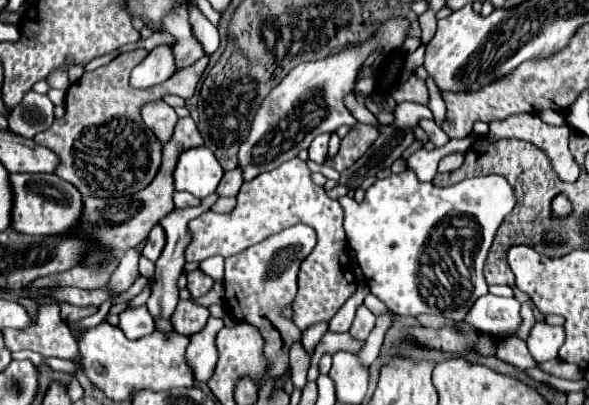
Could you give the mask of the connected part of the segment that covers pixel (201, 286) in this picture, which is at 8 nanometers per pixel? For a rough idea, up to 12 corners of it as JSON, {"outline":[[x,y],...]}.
{"outline":[[202,269],[188,273],[188,291],[202,297],[210,291],[214,279]]}

